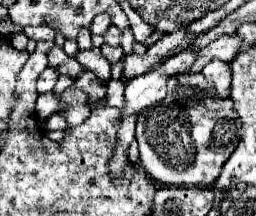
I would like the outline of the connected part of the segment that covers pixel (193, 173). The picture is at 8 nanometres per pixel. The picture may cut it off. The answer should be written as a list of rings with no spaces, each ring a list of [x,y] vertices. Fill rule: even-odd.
[[[201,74],[191,76],[171,76],[167,82],[165,100],[147,106],[141,110],[137,118],[137,142],[141,152],[141,168],[145,174],[163,186],[209,186],[215,182],[221,166],[227,162],[229,154],[233,154],[239,142],[239,118],[231,98],[211,98],[199,90],[205,86],[205,78]]]

